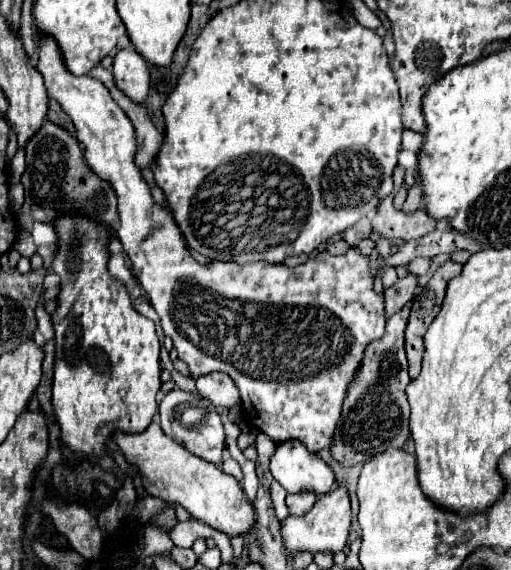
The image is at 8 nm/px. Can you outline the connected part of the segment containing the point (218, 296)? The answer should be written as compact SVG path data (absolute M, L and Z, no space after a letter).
M44 38L38 40L38 44L40 60L36 68L44 78L48 96L58 100L62 110L72 118L76 140L86 148L86 164L98 172L102 180L114 184L120 216L116 238L122 242L124 252L132 262L132 274L158 312L164 334L174 340L178 358L188 364L192 378L218 370L228 374L242 394L242 408L248 422L276 444L300 440L310 452L328 448L340 418L348 382L360 366L366 344L382 338L388 320L384 312L384 296L374 292L370 260L350 248L342 256L320 252L294 268L266 262L250 262L242 266L232 262L212 262L210 266L198 264L184 246L180 228L170 212L154 202L150 188L134 162L136 136L130 118L118 108L118 104L114 104L108 88L100 80L94 80L92 76L74 76L66 70L54 40Z

